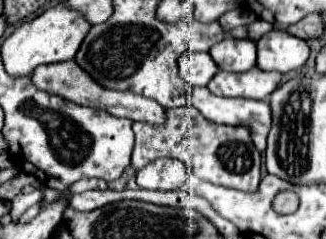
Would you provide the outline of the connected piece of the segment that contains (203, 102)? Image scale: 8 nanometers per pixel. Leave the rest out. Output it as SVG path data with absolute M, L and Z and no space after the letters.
M195 87L191 93L191 105L197 107L199 113L211 123L247 127L251 131L255 147L259 151L267 147L267 135L271 129L269 101L215 97L207 91L207 87Z

